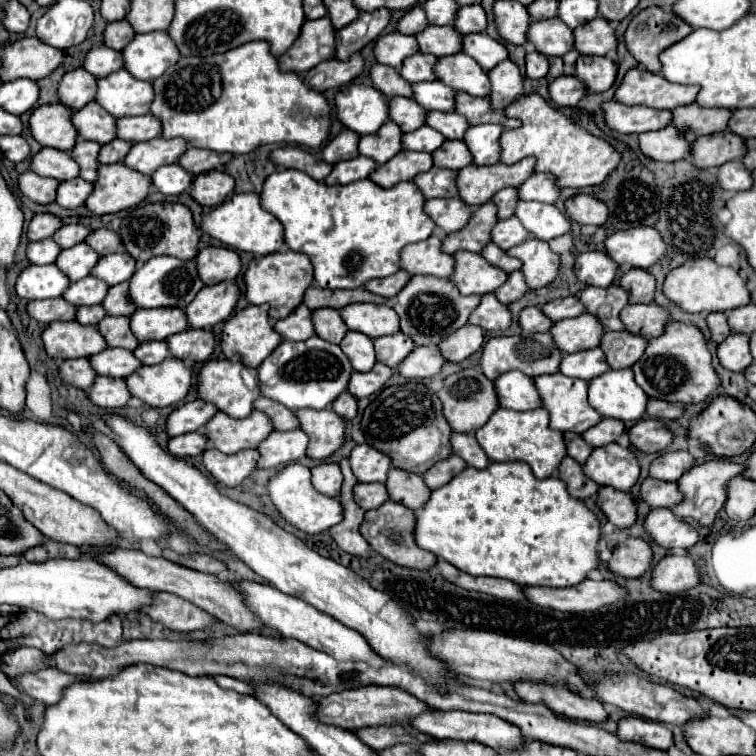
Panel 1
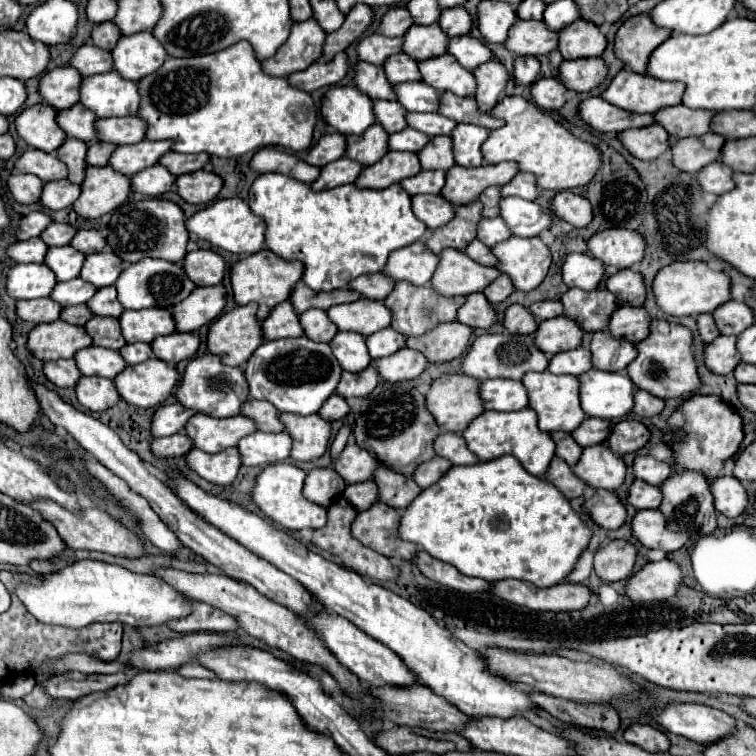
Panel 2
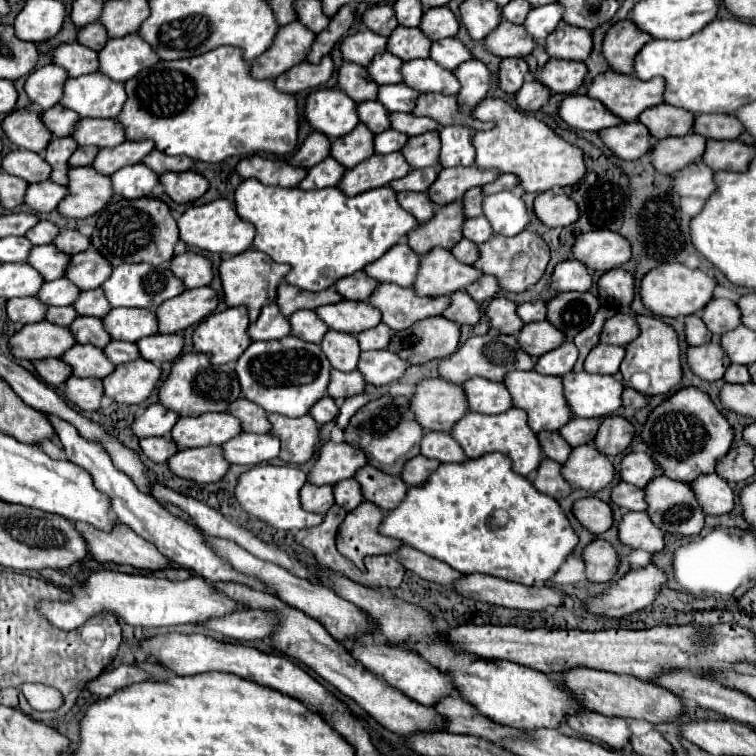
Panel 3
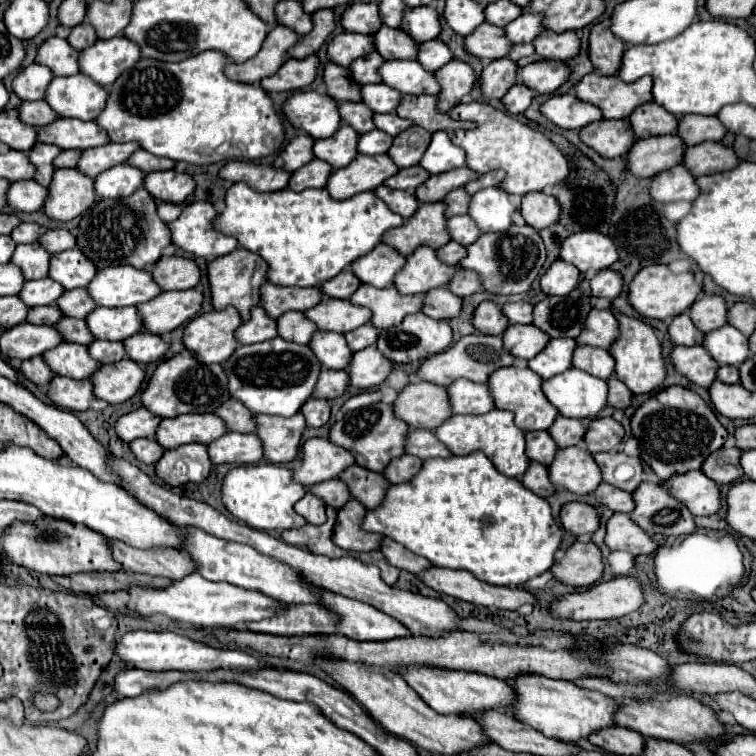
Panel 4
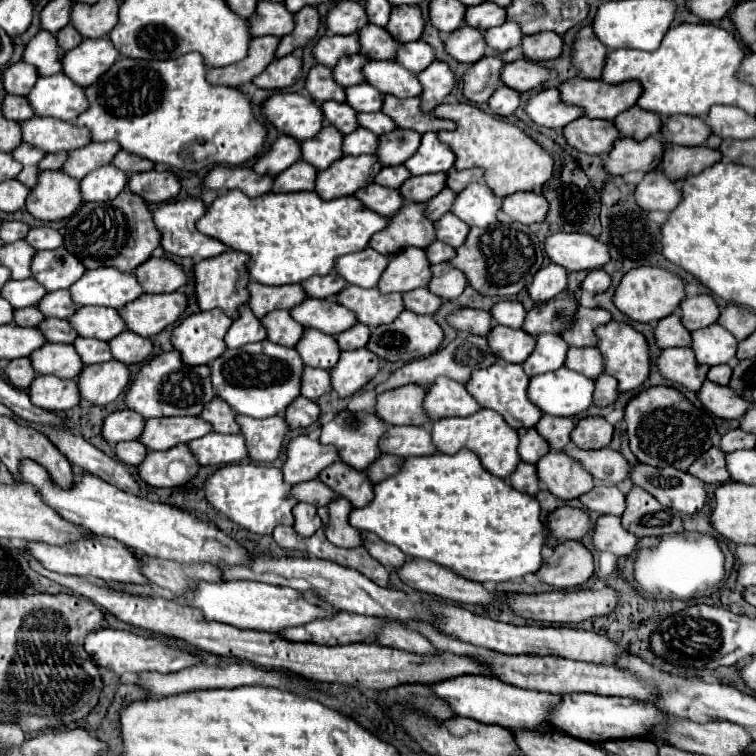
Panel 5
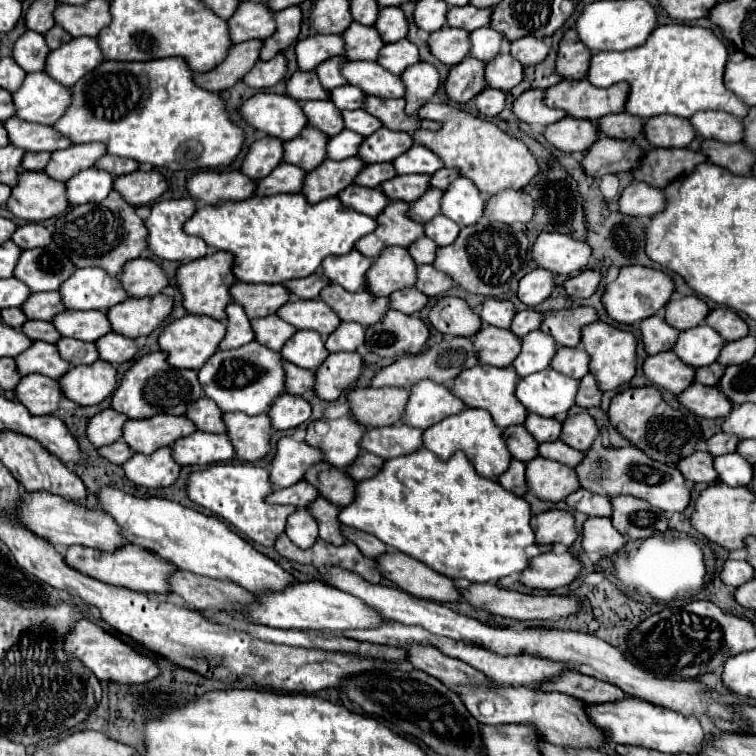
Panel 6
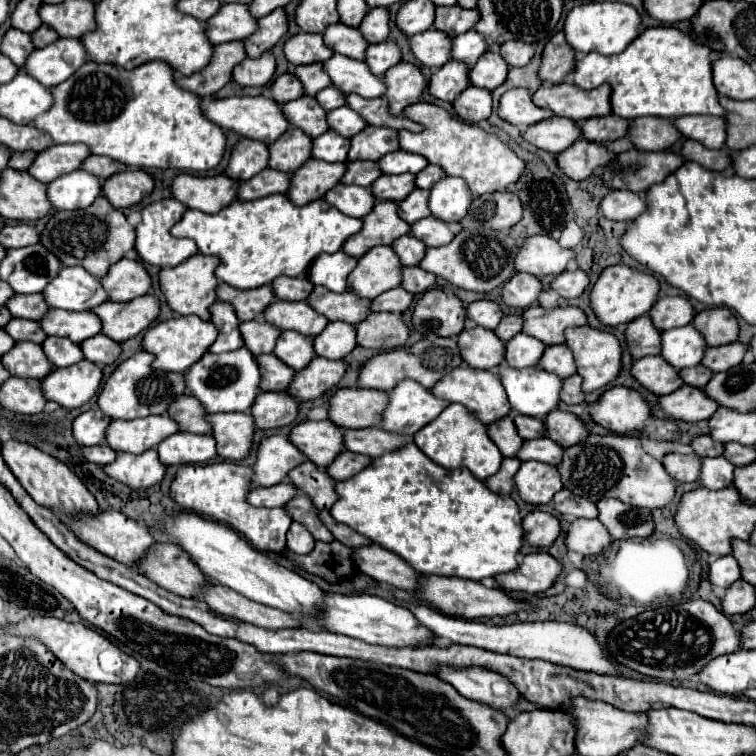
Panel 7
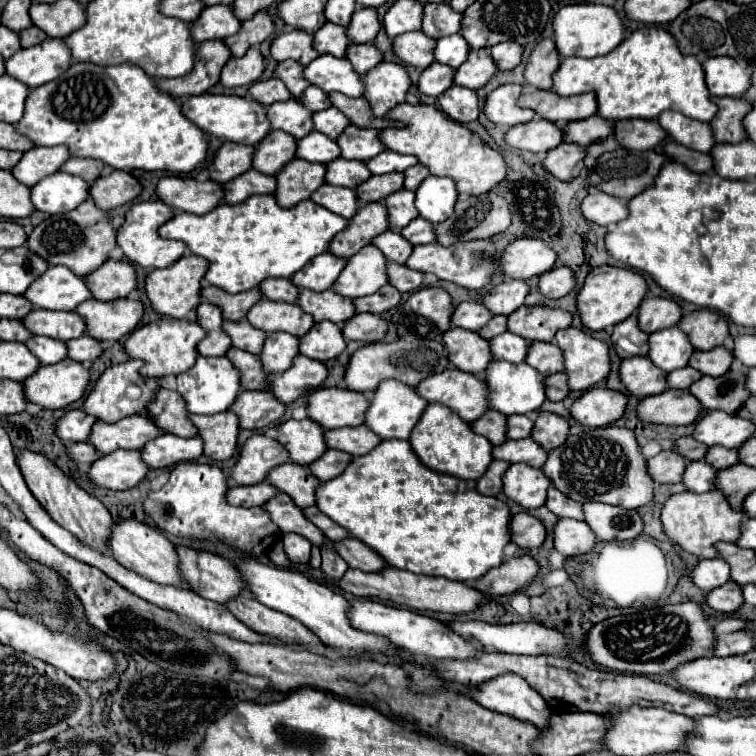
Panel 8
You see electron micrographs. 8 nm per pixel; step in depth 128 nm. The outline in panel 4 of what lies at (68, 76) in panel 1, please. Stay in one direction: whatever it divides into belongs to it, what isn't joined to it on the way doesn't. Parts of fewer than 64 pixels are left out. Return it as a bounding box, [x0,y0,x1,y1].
[12,64,54,100]

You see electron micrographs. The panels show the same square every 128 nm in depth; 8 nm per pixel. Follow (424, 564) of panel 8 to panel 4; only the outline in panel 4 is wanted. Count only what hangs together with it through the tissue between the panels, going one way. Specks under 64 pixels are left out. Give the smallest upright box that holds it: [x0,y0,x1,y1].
[362,452,560,586]

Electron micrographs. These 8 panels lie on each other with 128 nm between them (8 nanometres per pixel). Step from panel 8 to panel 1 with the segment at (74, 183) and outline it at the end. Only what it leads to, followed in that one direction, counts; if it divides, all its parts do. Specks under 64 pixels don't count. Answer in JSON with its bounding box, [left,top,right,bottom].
[150,164,192,196]

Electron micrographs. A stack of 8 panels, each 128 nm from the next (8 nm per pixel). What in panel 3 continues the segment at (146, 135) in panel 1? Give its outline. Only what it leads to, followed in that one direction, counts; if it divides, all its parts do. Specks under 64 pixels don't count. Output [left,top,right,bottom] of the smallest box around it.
[70,118,124,146]

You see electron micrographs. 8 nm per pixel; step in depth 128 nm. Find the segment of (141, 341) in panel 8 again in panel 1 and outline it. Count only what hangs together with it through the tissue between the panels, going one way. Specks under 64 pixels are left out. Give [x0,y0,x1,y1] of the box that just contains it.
[220,306,282,368]

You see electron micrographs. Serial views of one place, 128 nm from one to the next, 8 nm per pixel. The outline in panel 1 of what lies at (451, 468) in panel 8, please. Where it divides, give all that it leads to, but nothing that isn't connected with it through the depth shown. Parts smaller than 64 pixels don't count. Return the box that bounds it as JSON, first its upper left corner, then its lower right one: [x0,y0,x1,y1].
[476,408,566,478]

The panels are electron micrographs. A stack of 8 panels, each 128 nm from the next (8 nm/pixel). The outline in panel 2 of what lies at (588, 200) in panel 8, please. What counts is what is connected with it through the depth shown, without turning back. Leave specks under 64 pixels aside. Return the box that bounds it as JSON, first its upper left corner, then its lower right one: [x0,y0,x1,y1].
[696,162,732,194]

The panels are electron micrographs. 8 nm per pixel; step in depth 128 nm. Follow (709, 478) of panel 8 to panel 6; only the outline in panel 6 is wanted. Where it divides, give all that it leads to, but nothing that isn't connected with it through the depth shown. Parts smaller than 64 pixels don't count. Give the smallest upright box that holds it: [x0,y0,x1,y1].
[714,452,752,486]

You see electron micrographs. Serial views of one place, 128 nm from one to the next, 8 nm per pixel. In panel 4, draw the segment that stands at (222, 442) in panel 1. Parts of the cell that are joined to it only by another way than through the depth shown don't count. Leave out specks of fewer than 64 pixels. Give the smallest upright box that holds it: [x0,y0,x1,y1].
[156,414,224,448]

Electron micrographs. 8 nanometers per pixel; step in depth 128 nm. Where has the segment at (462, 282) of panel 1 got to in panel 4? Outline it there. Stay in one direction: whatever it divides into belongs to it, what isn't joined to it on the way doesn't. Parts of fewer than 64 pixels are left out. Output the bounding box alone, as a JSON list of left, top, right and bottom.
[394,248,456,294]

